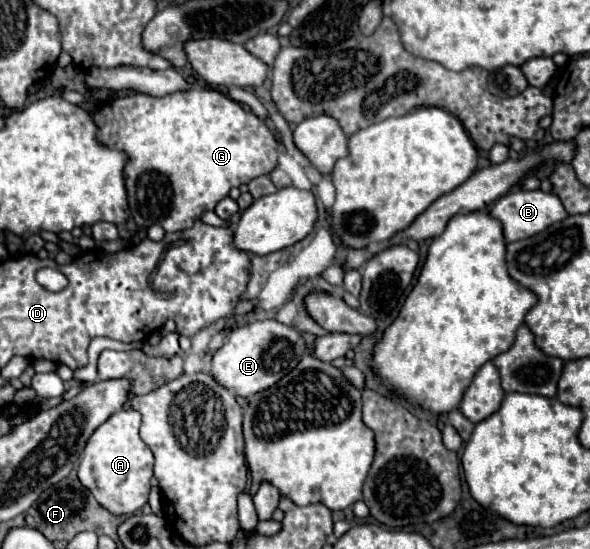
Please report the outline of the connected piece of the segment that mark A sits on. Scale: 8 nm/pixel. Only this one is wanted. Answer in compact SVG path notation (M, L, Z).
M125 408L121 412L115 412L107 422L103 422L93 432L93 436L89 438L89 442L87 442L87 446L81 454L81 464L79 464L79 470L77 470L81 484L85 488L89 488L93 492L95 500L113 514L133 514L147 504L151 478L153 478L153 452L141 440L139 426L141 426L141 416L139 416L137 410Z

